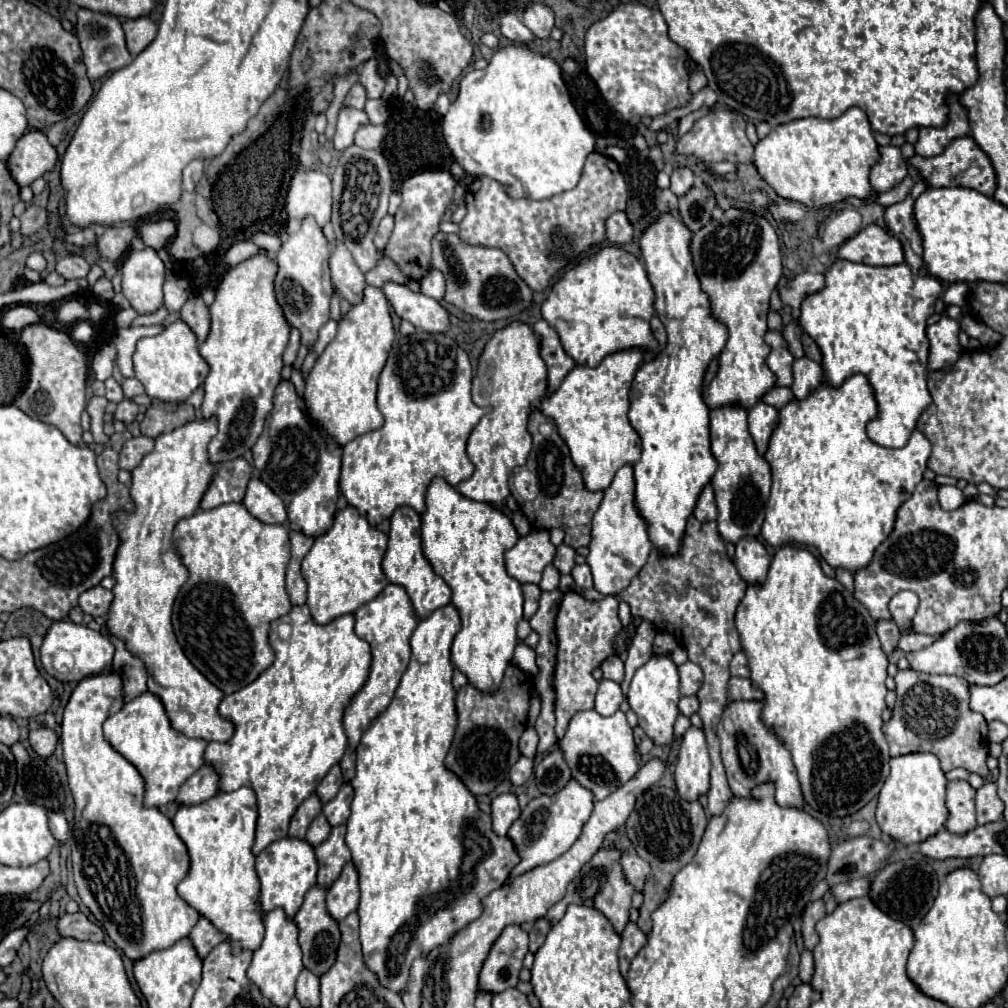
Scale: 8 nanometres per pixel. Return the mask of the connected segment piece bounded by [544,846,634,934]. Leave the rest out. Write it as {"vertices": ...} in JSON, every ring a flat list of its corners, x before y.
{"vertices":[[604,846,600,848,592,860,588,864,582,866,578,878,574,878,568,886,568,892,566,896,548,910,548,914,544,916,548,922,558,922,564,912,566,912,566,906,568,904,584,904,584,906,596,906,614,926,614,930,620,934,628,922,628,912,630,912,630,896,634,892,634,886,626,880,626,874,622,870,622,864,620,864,620,858,622,858,622,850,616,848,616,846]]}

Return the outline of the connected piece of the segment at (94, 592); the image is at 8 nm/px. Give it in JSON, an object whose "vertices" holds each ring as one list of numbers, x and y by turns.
{"vertices":[[94,586,90,590,86,590,84,594,80,594,80,608,84,614,90,614,94,618,98,616,106,616,112,604,112,592,102,588,102,586]]}

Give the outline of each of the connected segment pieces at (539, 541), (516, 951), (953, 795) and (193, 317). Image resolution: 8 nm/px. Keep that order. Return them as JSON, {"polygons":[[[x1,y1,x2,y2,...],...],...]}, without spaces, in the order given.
{"polygons":[[[532,530,522,536,510,550,506,550,506,570,510,576,522,584,538,584,542,572,552,564,556,556,556,546,550,542,548,530]],[[508,926,504,934,494,942,482,972,480,990,502,992,518,984,518,974,522,970,524,954,528,952,528,934,518,926]],[[952,780,946,786,946,806,950,818,946,828,954,834,966,834,976,826,976,806,974,806,976,790,968,780]],[[192,294,186,300,186,304,180,310,180,318,192,328,198,342,206,340,208,330,210,330,210,314,208,314,208,306,202,302,198,294]]]}

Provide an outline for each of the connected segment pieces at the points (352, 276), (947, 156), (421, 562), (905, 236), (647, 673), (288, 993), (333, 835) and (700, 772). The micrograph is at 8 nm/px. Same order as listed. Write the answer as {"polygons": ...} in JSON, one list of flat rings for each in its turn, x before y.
{"polygons":[[[336,240,332,254,330,254,330,272,332,272,332,282,336,290,346,298,350,304,360,302,366,280,364,274,358,270,358,266,352,262,352,254,348,254,346,246]],[[962,136,954,140,940,156,934,158,920,158,914,156,910,158,910,164,920,172,920,176,930,184,930,186,962,186,962,188,974,188,986,196,994,194,996,188,996,176,994,168,988,160,988,156,978,148,972,136]],[[400,506,394,510,390,518,390,534,388,534,388,550,382,560,382,570,392,584,400,584,406,588,408,596,412,598,414,610,418,618,426,618,430,612,446,606,450,602,452,590,450,586,432,570,428,558,422,552,422,538,420,538,420,514,410,506]],[[908,196,906,200,888,206,884,218,888,228,896,234,896,238,904,242,906,264,912,268,914,274,918,274,920,268,924,266,924,260,922,260,922,234,918,232,914,220,914,198]],[[652,654,652,658,640,666,632,678,628,690,628,704,638,716,638,724,644,728,646,736,654,740,654,744,670,744,674,740,674,720,678,712,680,700,680,676,678,668,668,654]],[[282,908,270,910,266,914,264,926,266,926,264,940,262,940,260,948,254,952,252,964,248,968,248,978,260,988,260,992,266,998,272,998,272,1002,276,1002,276,1006,288,1006,290,998,294,996,296,978,298,978,300,970,304,968,302,950,298,944,298,926,292,918,286,916,286,912]],[[346,824,334,826,330,832,330,838,316,848,320,886,326,886,326,888,332,886,332,882,340,876,344,864,352,860,352,854,344,842,344,834,346,834]],[[690,726,682,736,678,764,676,764,676,788,682,798,696,800,700,794,708,792,710,758,704,740,704,730]]]}

